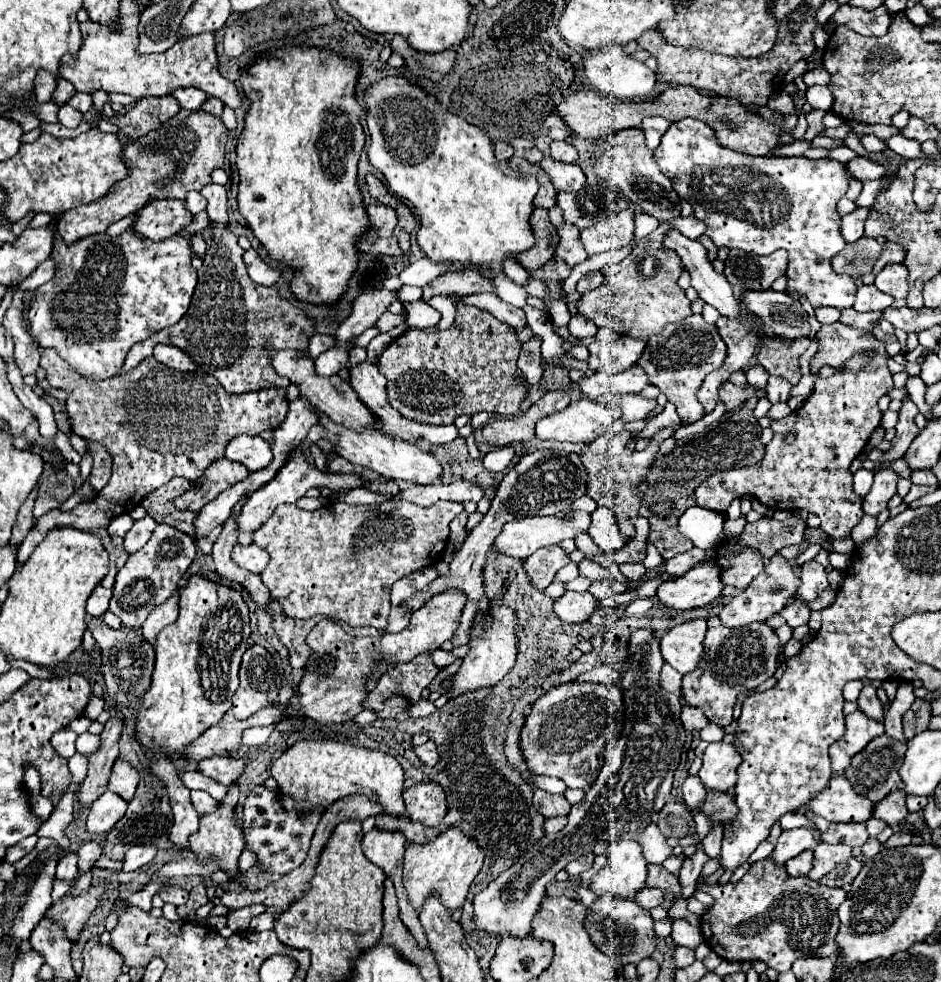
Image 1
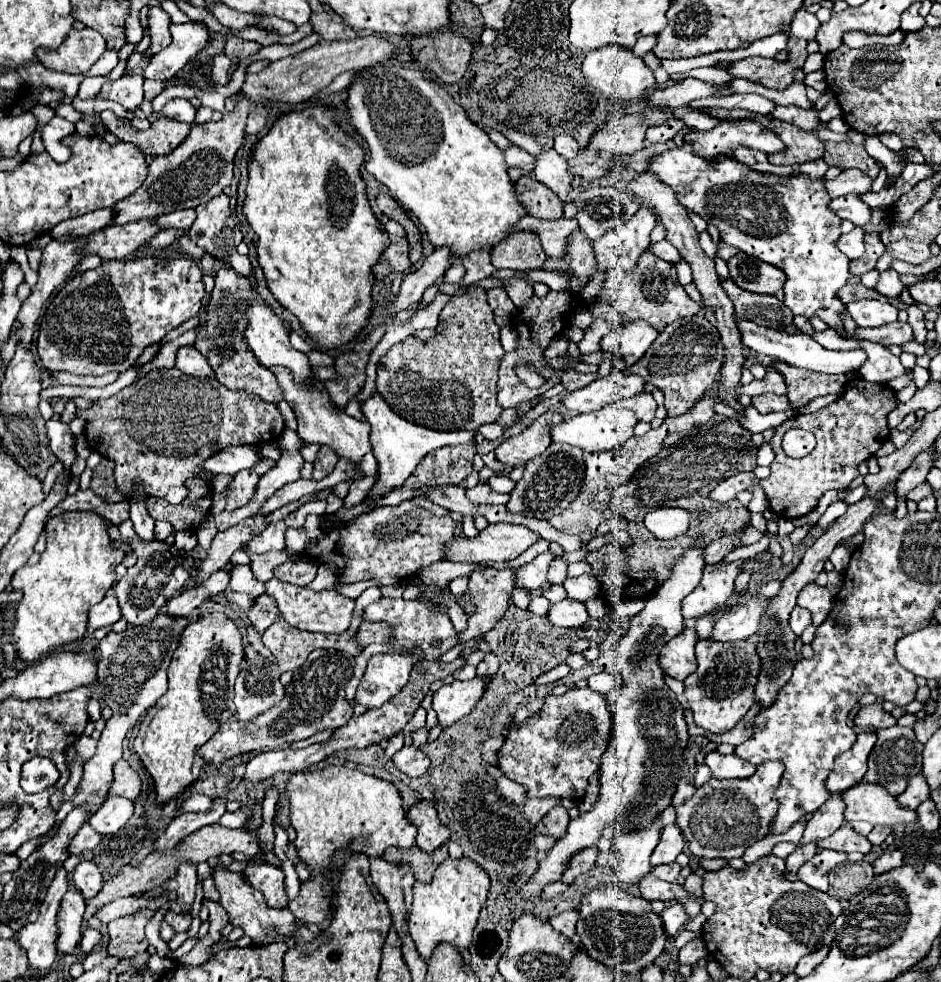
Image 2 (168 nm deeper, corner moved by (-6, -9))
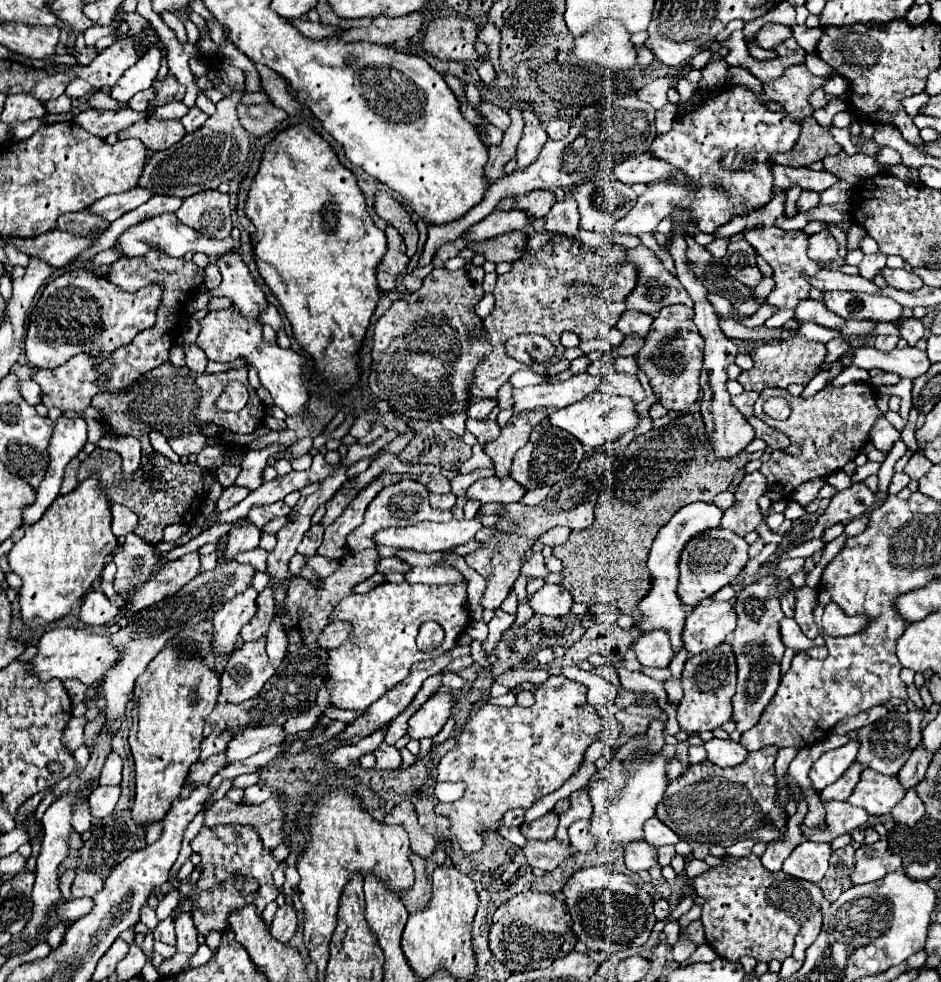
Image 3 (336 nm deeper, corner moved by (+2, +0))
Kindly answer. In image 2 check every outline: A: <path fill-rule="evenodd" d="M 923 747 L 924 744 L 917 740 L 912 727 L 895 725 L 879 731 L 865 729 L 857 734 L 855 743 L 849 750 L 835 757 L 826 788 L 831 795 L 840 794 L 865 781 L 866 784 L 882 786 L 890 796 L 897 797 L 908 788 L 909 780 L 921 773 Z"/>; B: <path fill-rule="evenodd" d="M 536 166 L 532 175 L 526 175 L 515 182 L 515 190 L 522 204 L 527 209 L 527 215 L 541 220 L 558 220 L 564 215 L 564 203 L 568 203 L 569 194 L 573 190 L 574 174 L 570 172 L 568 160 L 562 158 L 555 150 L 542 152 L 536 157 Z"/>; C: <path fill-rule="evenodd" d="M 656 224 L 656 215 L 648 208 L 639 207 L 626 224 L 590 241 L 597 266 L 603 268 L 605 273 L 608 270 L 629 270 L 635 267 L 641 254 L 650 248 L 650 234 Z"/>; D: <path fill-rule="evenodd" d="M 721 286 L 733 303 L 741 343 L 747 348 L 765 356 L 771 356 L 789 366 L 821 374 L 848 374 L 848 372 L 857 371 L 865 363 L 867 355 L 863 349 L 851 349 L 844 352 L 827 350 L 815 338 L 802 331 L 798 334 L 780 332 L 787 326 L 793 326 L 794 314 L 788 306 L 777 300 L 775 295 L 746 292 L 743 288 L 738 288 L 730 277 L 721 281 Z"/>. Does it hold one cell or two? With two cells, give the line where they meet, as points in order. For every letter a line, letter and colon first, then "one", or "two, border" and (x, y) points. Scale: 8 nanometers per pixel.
A: two, border (877, 731), (874, 746), (868, 753), (867, 767), (862, 777), (863, 780)
B: two, border (532, 174), (548, 187), (563, 203)
C: one
D: two, border (736, 319), (750, 319), (756, 323), (779, 330)

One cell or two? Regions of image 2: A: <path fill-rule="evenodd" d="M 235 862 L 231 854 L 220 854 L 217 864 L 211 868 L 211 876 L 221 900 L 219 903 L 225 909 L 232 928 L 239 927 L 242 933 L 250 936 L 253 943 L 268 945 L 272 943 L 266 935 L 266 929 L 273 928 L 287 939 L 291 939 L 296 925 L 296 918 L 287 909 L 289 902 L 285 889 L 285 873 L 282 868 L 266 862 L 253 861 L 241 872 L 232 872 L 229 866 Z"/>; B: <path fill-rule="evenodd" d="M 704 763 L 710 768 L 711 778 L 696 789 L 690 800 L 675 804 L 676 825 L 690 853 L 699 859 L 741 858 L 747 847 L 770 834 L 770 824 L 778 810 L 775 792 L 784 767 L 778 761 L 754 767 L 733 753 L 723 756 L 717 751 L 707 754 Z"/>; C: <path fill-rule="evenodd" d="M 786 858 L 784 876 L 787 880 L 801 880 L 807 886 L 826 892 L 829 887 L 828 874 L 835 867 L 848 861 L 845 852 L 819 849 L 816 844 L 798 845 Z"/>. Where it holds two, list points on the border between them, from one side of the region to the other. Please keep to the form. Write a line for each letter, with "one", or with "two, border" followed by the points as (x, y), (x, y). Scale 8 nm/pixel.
A: two, border (242, 873), (272, 906), (286, 907)
B: two, border (756, 767), (750, 776), (744, 778), (717, 779), (711, 777)
C: two, border (818, 848), (812, 857), (797, 871), (798, 878)

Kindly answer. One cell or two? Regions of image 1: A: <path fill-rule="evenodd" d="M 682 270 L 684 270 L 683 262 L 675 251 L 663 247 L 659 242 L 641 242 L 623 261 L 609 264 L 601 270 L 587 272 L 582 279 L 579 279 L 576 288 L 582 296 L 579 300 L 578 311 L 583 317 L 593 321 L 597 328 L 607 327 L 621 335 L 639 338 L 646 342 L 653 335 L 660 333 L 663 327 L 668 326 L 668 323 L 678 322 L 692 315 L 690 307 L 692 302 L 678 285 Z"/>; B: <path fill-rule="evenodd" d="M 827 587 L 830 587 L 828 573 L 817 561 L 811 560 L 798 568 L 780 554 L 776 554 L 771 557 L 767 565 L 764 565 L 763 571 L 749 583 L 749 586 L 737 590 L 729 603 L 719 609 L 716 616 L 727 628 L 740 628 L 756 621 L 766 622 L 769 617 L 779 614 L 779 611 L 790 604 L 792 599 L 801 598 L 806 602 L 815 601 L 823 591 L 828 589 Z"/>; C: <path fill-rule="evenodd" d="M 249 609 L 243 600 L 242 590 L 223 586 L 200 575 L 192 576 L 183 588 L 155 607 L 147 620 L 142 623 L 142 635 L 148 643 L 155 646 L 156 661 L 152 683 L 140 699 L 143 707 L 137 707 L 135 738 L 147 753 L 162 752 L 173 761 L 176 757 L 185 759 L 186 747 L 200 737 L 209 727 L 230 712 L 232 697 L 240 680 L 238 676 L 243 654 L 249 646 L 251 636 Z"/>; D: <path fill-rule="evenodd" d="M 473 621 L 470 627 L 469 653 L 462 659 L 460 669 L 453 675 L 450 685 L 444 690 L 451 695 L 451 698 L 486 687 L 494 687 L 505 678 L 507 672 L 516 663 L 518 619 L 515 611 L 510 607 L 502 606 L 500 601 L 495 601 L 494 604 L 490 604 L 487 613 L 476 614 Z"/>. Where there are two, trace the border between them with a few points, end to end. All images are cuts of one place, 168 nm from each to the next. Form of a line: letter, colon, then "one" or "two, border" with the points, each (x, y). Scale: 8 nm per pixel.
A: two, border (601, 270), (602, 281), (594, 288), (582, 294)
B: two, border (800, 568), (799, 583), (796, 597)
C: two, border (177, 592), (179, 607), (176, 618), (156, 635), (154, 643)
D: one

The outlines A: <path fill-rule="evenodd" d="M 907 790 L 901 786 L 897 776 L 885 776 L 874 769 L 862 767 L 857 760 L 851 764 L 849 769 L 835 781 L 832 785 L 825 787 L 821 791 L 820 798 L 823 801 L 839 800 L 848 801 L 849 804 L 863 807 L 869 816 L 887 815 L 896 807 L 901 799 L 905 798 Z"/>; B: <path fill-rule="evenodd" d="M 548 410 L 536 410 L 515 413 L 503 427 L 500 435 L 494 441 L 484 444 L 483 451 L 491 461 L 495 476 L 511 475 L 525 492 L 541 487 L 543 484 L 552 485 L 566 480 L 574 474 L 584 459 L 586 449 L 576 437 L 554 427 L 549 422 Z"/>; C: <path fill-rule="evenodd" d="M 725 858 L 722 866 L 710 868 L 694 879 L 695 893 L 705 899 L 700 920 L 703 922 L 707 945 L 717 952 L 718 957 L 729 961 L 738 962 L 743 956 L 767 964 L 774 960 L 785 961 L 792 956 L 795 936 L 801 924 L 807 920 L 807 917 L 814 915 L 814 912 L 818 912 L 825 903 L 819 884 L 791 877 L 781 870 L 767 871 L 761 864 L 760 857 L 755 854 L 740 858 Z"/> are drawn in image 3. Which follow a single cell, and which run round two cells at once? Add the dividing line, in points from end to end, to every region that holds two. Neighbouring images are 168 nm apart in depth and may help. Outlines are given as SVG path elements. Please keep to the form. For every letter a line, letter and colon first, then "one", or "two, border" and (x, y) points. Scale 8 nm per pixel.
A: two, border (863, 767), (856, 784), (848, 800)
B: two, border (547, 418), (543, 418), (532, 429), (525, 444), (512, 457), (510, 474)
C: one

